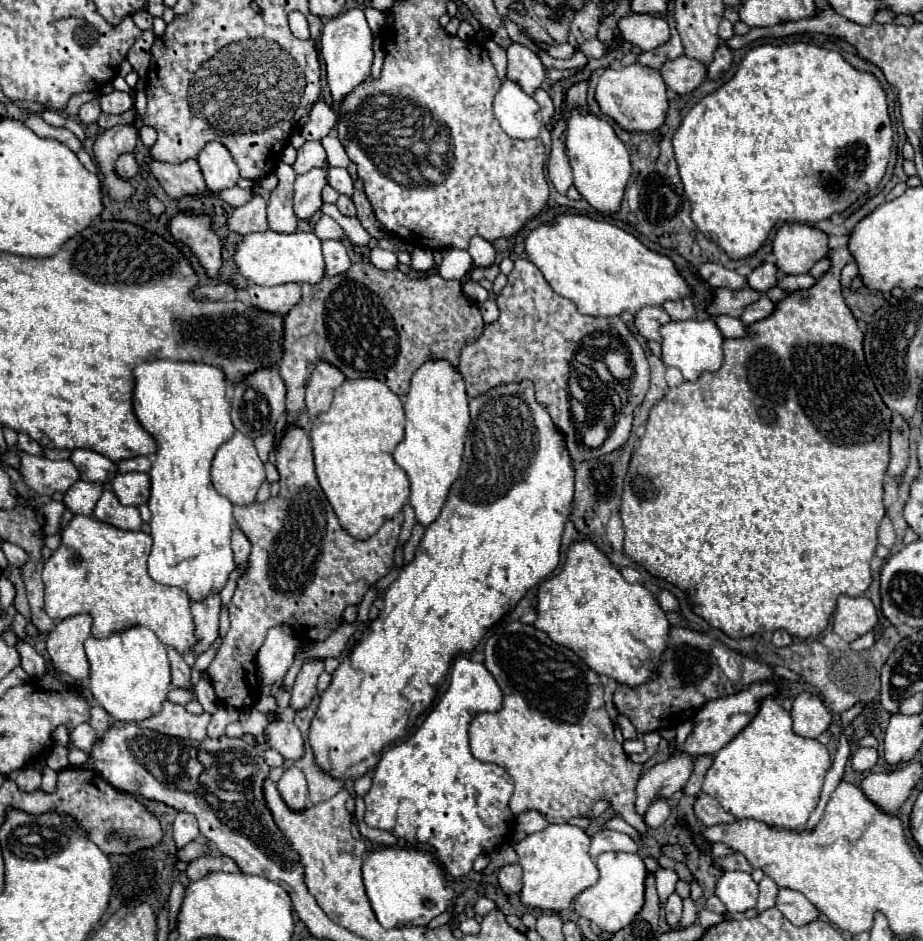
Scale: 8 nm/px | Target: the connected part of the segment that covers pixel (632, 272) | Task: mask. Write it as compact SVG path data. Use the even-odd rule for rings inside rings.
M566 214L556 218L552 224L538 226L526 238L526 252L528 260L538 266L552 290L564 298L574 300L578 310L588 316L620 316L622 312L636 314L644 306L662 306L666 300L676 302L692 294L692 288L668 256L650 250L630 232L588 216Z

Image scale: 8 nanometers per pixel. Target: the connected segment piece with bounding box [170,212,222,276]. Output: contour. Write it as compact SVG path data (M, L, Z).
M180 212L170 220L170 232L176 240L190 246L208 276L216 276L220 272L222 248L208 216L202 216L200 212Z

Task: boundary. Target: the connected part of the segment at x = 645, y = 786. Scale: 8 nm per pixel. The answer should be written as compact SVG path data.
M674 752L670 760L646 770L636 784L636 810L644 814L654 798L670 798L682 790L694 770L694 758L688 752Z

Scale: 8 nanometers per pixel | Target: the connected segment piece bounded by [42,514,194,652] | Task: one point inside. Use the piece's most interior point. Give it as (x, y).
(100, 570)

